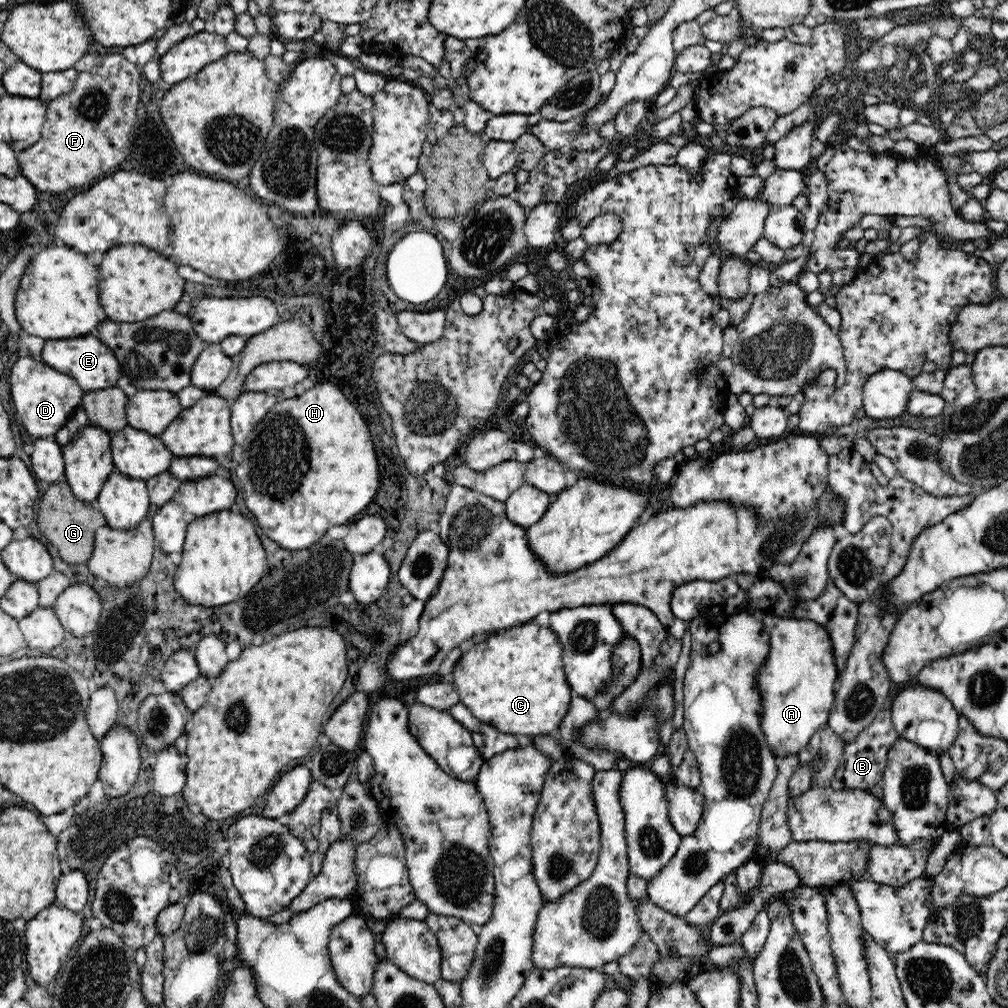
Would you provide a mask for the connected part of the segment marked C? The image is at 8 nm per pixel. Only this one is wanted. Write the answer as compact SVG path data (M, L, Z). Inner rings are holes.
M524 624L520 628L508 628L500 634L486 638L486 642L476 644L468 650L452 672L452 680L458 686L460 700L466 704L475 718L492 724L500 732L513 735L524 734L531 738L538 735L550 735L554 728L562 722L570 706L570 686L564 674L562 662L562 644L556 638L556 632L550 628L542 628L538 624Z

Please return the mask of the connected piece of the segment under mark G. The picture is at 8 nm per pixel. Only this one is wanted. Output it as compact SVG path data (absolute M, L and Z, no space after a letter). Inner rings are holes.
M67 482L49 484L38 502L37 528L58 551L60 558L68 564L84 564L94 550L94 532L106 525L104 515L95 504L82 503L76 499Z

